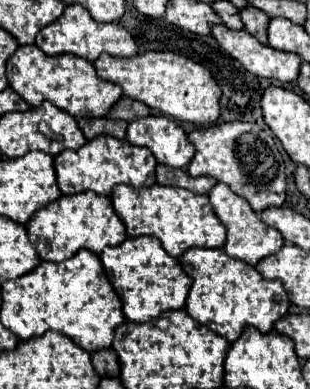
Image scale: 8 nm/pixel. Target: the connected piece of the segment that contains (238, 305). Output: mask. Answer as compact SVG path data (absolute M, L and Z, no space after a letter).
M190 247L178 261L192 279L186 311L190 317L202 321L202 325L214 329L214 333L226 337L230 343L236 341L246 325L256 327L260 333L272 331L274 323L284 317L290 307L288 295L280 281L262 279L252 265L228 257L222 249Z

